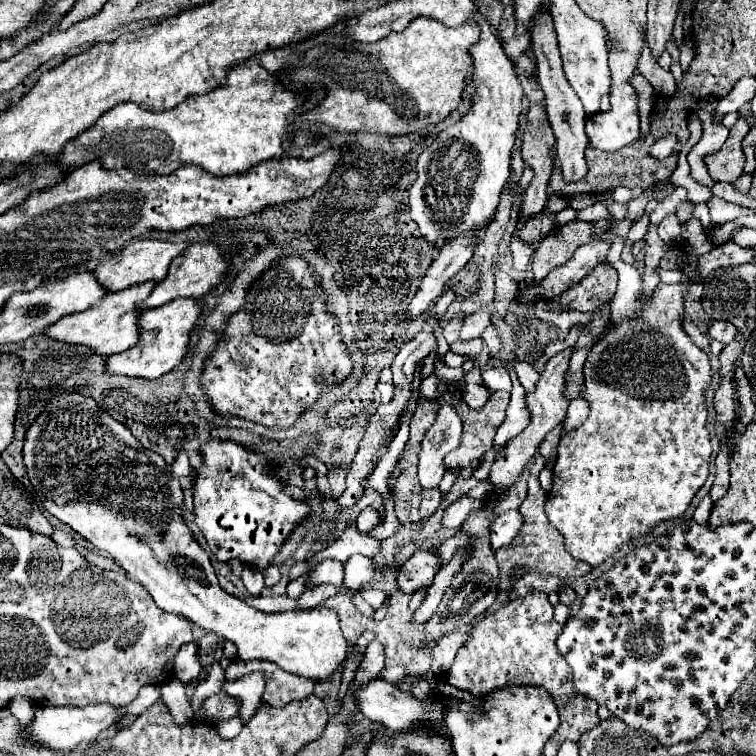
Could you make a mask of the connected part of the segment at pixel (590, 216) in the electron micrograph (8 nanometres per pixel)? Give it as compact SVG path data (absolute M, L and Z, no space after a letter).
M595 203L585 209L577 210L576 220L593 221L608 215L607 208L601 203Z

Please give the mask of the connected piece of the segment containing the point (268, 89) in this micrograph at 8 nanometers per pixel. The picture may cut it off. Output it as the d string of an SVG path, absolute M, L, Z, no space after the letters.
M251 58L251 66L237 64L235 68L231 68L223 86L213 88L209 94L189 96L171 110L141 110L133 102L123 102L107 110L91 128L81 132L75 140L69 140L55 162L61 168L77 168L99 160L105 170L119 170L121 166L145 166L145 170L153 174L171 174L179 166L195 164L215 176L239 174L263 160L283 154L281 142L287 136L289 116L299 104L303 104L303 98L297 98L295 94L279 86L275 78Z

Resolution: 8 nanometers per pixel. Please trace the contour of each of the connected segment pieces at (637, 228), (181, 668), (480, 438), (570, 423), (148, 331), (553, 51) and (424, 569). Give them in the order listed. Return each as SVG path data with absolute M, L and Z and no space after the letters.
M644 213L642 218L638 222L633 224L633 226L631 227L631 230L627 235L628 240L631 243L635 243L642 240L646 234L648 224L649 224L649 214Z
M193 642L183 644L183 648L175 656L173 672L181 682L191 682L199 676L201 666L199 666L199 658L197 658L197 644L193 644Z
M491 390L491 400L487 400L479 412L467 408L467 404L461 400L461 406L457 410L463 422L463 436L461 444L449 452L447 468L467 468L473 460L481 460L483 454L493 448L493 438L499 424L505 420L507 404L509 392L505 390Z
M583 398L571 400L569 410L567 410L567 416L565 416L565 420L563 420L563 434L571 432L571 430L575 430L579 424L583 424L583 422L587 420L589 412L591 412L591 408L589 408L587 400L583 400Z
M171 300L171 304L163 304L159 308L143 312L143 316L139 318L139 330L141 330L139 342L121 354L109 356L107 370L111 374L123 374L145 380L153 380L171 372L185 358L191 332L195 330L201 314L203 314L203 304L199 300Z
M539 14L535 20L535 26L531 28L531 46L537 58L539 68L539 82L545 92L546 116L557 138L557 158L559 166L563 170L565 182L579 182L587 176L587 164L585 164L585 148L587 148L587 136L585 136L585 123L587 114L583 110L581 100L575 96L573 88L567 84L567 78L563 76L561 56L557 48L557 36L555 28L551 24L551 18L547 14Z
M419 548L399 568L397 586L405 594L415 594L419 590L427 590L433 584L435 574L439 572L439 568L441 568L439 556L435 552L431 552L431 550Z

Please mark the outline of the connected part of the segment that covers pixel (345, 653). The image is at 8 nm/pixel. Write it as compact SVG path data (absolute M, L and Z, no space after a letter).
M59 394L57 398L49 400L47 408L25 432L23 462L27 468L27 476L41 498L41 506L51 516L59 518L75 532L79 532L105 556L119 562L119 566L129 574L131 580L147 588L161 610L183 616L203 630L231 640L237 646L237 654L241 660L269 660L285 672L309 678L313 682L329 682L333 672L357 652L357 648L349 644L341 634L337 612L329 608L313 608L305 612L295 610L267 614L225 592L219 586L209 554L201 550L191 530L179 516L183 490L179 480L171 476L167 462L155 452L147 454L147 448L141 446L131 430L111 418L105 410L95 406L95 400L91 400L89 396L81 396L81 414L69 416L67 408L71 406L73 394Z

